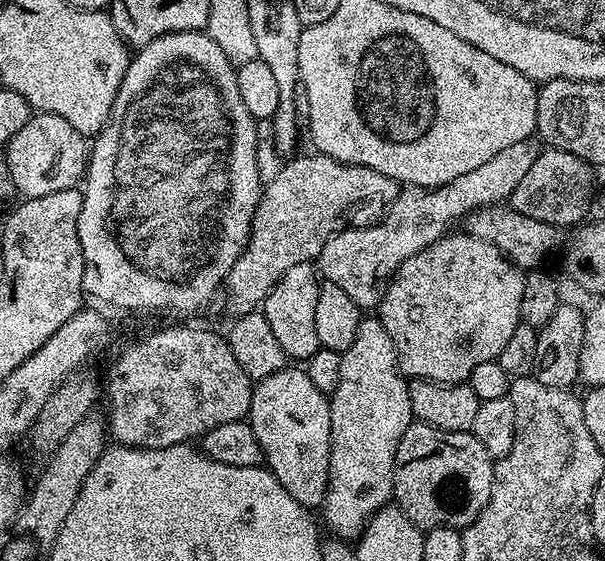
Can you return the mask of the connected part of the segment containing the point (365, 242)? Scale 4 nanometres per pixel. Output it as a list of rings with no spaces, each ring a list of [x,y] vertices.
[[[528,140],[504,148],[497,152],[497,156],[485,160],[481,168],[473,168],[473,172],[465,172],[465,176],[457,176],[457,180],[449,180],[449,184],[444,186],[400,189],[395,201],[387,207],[386,214],[375,225],[343,230],[331,236],[319,253],[318,273],[326,281],[337,284],[337,288],[343,289],[349,300],[360,308],[378,307],[381,283],[390,279],[405,260],[444,237],[454,227],[451,226],[454,222],[462,223],[475,210],[483,206],[498,206],[510,199],[517,184],[524,179],[525,172],[539,156],[540,147],[533,143]]]

